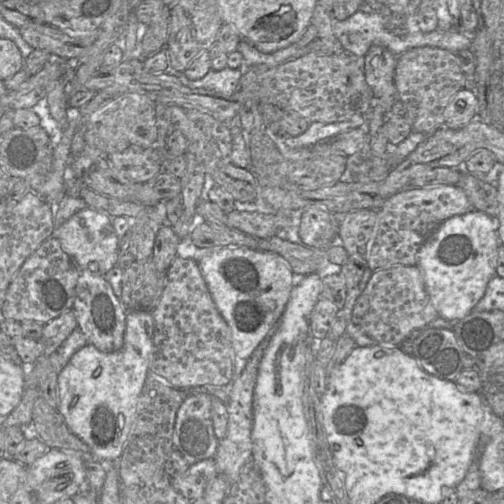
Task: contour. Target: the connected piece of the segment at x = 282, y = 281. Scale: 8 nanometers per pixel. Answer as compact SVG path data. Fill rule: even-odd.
M243 246L217 248L200 258L198 264L217 309L230 328L235 352L233 381L257 346L273 335L293 288L293 272L280 255Z

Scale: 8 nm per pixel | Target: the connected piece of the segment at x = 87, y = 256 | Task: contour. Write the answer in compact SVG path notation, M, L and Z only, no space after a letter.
M86 207L55 228L53 237L59 240L63 251L74 260L79 269L88 269L105 275L116 266L120 238L116 235L111 219L105 211Z

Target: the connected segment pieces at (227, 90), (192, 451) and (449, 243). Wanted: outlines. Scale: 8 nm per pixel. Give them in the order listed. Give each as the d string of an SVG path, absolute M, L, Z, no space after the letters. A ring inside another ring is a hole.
M226 66L220 71L210 69L208 73L197 80L188 79L184 72L176 73L180 81L192 89L204 88L221 94L223 97L230 97L239 87L242 73L238 69L231 69Z
M189 393L177 411L173 445L189 464L216 454L218 439L213 430L211 399L208 393Z
M472 210L444 221L416 254L426 290L438 316L456 322L472 312L495 276L500 246L497 219Z

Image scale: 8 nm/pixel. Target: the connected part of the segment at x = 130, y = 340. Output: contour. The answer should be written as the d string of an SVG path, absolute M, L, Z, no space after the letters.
M150 310L126 312L124 344L114 352L101 352L91 343L73 354L58 373L57 410L69 429L85 442L102 464L118 461L136 420L151 354L155 322Z

